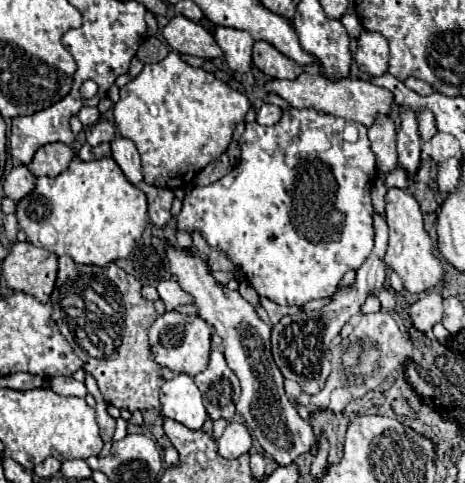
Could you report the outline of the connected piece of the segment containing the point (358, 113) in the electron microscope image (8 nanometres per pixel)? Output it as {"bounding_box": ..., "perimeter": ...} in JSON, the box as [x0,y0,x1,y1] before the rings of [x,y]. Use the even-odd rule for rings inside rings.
{"bounding_box":[262,71,392,127],"perimeter":[[[314,71],[314,73],[302,73],[292,81],[268,81],[262,85],[262,89],[266,89],[268,93],[276,93],[280,95],[284,101],[288,101],[294,109],[316,109],[322,111],[326,115],[334,115],[334,117],[344,117],[348,121],[358,121],[366,127],[370,127],[376,119],[378,113],[390,113],[390,105],[392,105],[392,93],[384,87],[376,87],[370,81],[364,79],[328,79],[322,73]]]}

